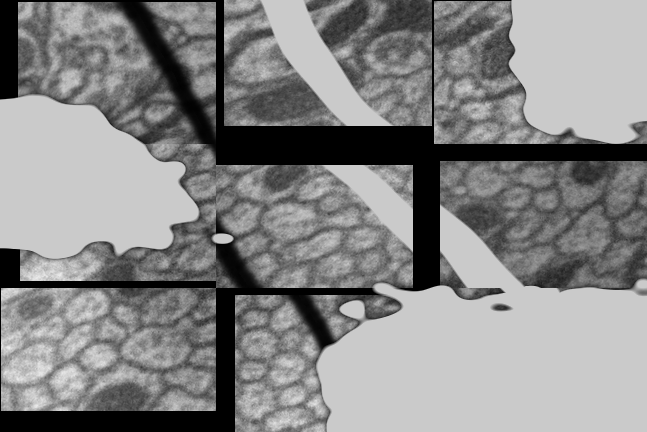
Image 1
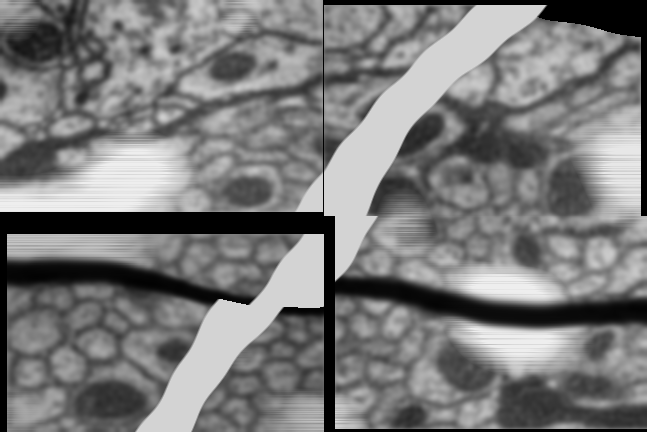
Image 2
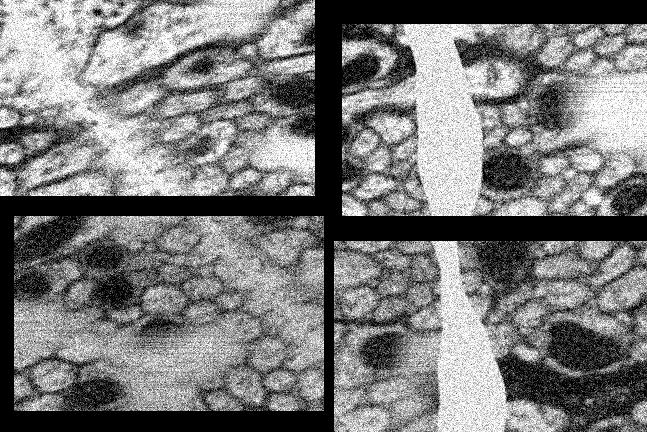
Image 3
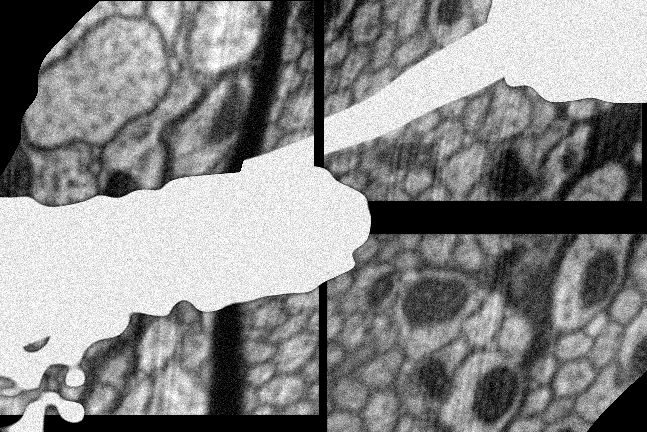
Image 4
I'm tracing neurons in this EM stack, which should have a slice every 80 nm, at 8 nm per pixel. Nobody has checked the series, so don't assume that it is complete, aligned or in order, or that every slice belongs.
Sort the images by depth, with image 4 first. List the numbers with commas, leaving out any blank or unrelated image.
4, 1, 2, 3

